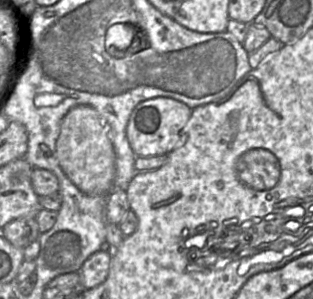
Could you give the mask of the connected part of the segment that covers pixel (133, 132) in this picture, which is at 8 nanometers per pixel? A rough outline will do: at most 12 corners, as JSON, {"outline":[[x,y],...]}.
{"outline":[[170,97],[139,103],[126,135],[137,157],[168,155],[192,110]]}

